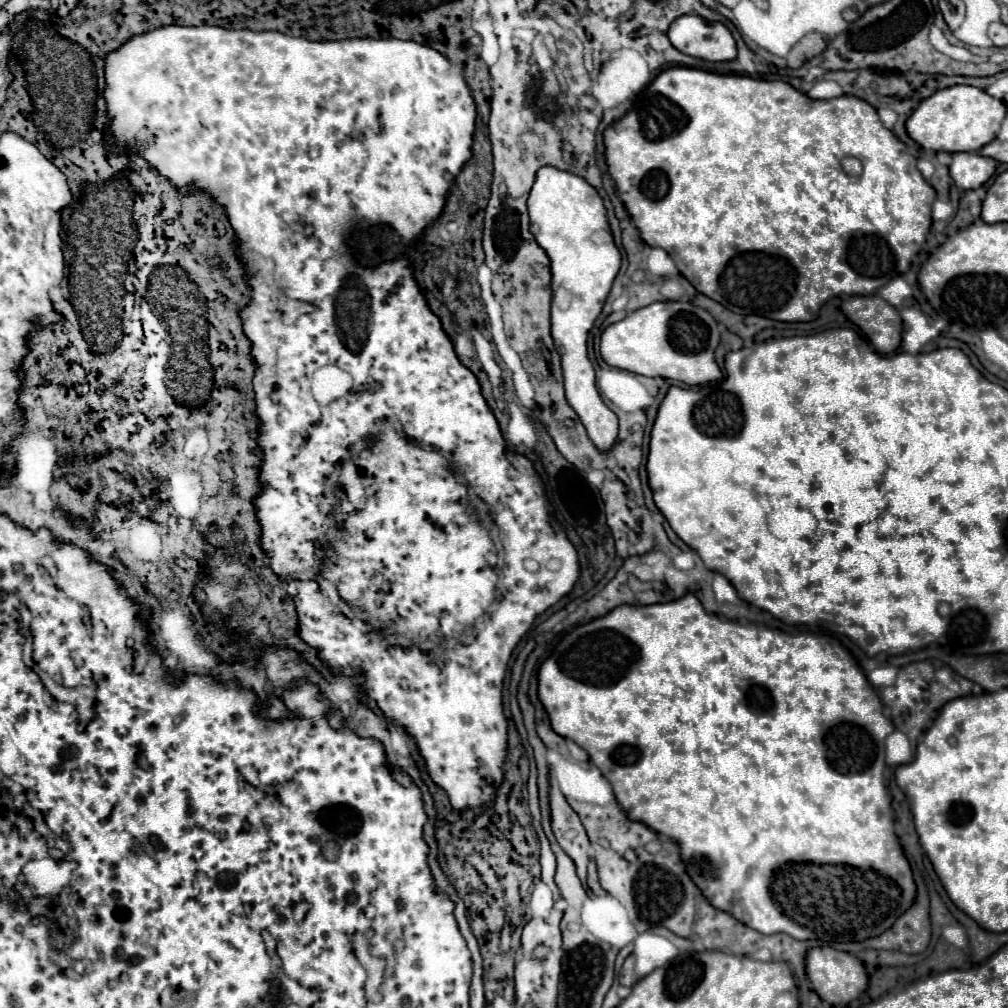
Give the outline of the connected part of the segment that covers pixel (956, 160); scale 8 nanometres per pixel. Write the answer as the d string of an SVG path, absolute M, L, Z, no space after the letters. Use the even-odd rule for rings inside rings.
M953 152L951 156L953 156L953 162L949 166L949 176L953 178L959 190L979 188L993 176L997 168L995 160L975 152Z

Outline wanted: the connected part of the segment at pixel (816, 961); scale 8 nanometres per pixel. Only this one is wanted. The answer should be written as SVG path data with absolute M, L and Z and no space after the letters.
M829 946L811 948L805 958L805 970L807 970L807 978L813 984L813 990L819 994L821 1000L829 1002L831 1006L847 1006L849 1002L857 1000L865 992L869 980L863 964L855 956Z

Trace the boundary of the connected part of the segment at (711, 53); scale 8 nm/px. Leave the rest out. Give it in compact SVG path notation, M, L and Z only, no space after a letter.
M695 14L679 16L673 22L669 40L683 54L711 62L725 62L737 56L737 44L731 30L721 22L709 24Z

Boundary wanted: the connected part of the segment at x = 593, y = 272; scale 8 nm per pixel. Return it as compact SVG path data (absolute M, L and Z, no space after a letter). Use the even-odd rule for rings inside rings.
M543 166L537 172L529 194L531 234L547 252L553 274L551 302L551 336L561 356L565 378L565 396L587 428L591 442L599 450L609 450L617 438L617 416L601 400L595 386L595 370L587 356L587 334L601 314L611 284L621 266L621 254L613 242L605 216L603 198L597 190L573 172L555 166Z

